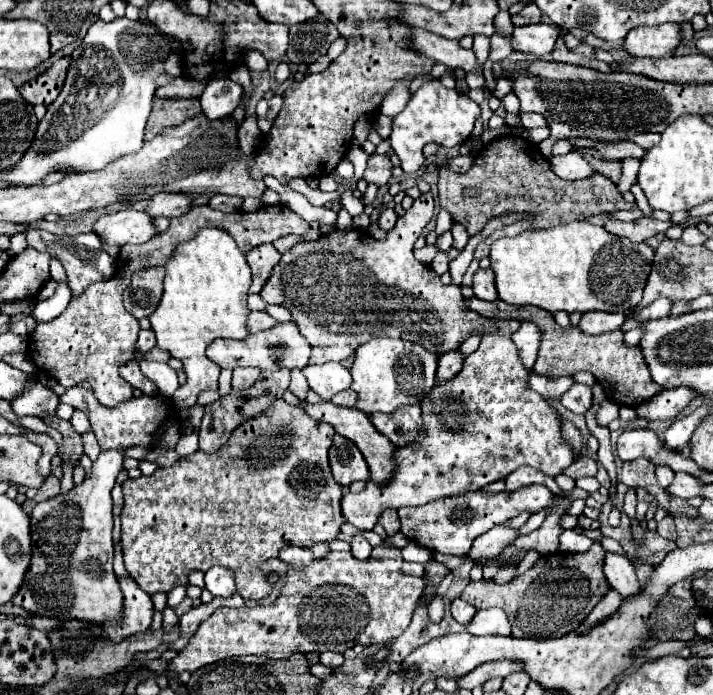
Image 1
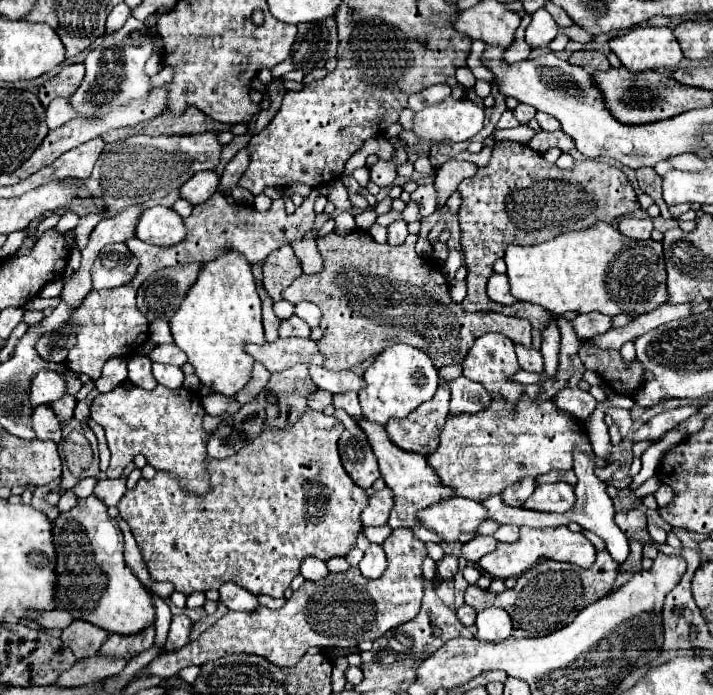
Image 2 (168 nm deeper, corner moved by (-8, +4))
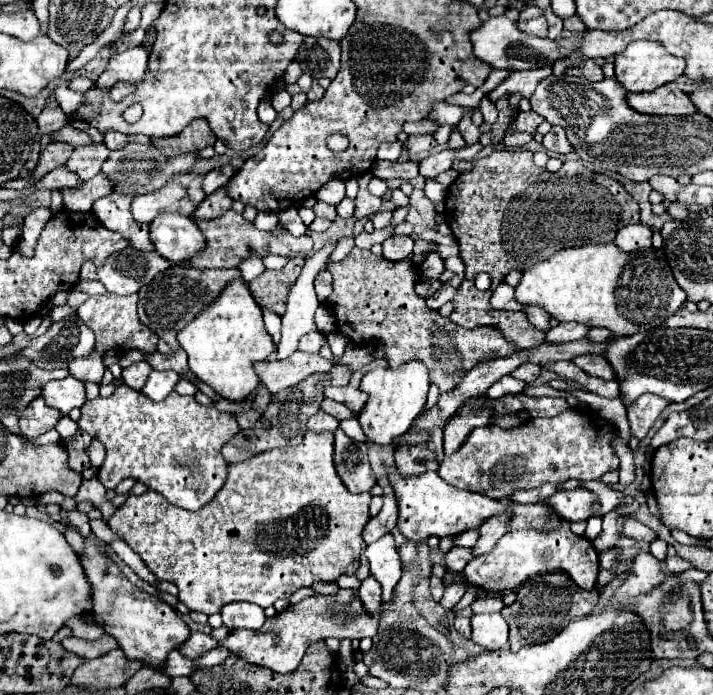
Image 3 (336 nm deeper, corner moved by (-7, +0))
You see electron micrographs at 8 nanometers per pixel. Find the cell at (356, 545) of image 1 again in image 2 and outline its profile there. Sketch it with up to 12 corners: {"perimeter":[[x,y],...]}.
{"perimeter":[[369,544],[359,570],[365,578],[385,572],[385,552]]}

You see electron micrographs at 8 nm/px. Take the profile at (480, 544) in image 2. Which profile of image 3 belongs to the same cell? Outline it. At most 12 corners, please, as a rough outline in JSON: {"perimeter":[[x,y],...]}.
{"perimeter":[[452,548],[446,554],[446,566],[462,572],[474,558],[472,548]]}

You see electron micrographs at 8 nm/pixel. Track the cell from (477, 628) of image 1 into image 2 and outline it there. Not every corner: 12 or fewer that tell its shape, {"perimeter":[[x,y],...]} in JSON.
{"perimeter":[[491,606],[477,614],[479,640],[511,636],[511,618]]}

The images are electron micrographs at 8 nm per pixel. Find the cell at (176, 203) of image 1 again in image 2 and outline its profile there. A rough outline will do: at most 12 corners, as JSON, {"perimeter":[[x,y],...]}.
{"perimeter":[[199,172],[181,188],[193,206],[209,200],[219,186],[217,172]]}

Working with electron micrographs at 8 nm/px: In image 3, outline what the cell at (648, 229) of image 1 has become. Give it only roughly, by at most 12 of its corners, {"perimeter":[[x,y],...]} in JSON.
{"perimeter":[[646,224],[618,230],[614,244],[624,252],[652,246]]}

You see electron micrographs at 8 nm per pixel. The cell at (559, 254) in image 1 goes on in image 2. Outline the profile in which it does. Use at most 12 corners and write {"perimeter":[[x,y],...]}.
{"perimeter":[[611,224],[505,252],[511,294],[553,316],[669,300],[661,242]]}

